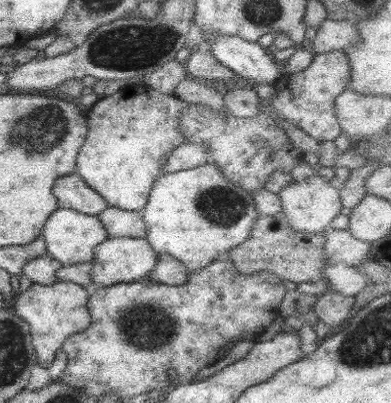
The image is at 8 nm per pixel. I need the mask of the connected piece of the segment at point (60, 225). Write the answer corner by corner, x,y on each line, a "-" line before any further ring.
58,208
46,220
42,238
45,241
47,253
62,267
68,267
80,263
90,263
94,258
94,249
107,240
108,236
97,216
89,216
68,208

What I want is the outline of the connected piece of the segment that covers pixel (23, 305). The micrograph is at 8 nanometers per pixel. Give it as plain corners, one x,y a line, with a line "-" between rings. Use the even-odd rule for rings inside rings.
58,281
50,286
32,284
26,291
11,300
10,308
29,324
31,344
38,356
38,364
48,368
63,343
76,332
90,326
88,299
90,290
74,282

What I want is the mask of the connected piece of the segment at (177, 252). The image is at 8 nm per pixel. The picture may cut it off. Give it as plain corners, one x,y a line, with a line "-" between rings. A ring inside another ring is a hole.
210,163
161,174
152,185
147,204
141,213
147,233
145,240
149,246
157,254
166,253
178,259
188,271
198,271
216,259
228,260
228,251
249,238
253,222
260,217
256,213
251,193
228,180
216,164

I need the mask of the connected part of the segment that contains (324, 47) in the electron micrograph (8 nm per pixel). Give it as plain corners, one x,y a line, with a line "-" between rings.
330,14
316,29
316,36
312,39
312,50
318,54
342,51
358,38
356,22
351,18
346,20
331,17

